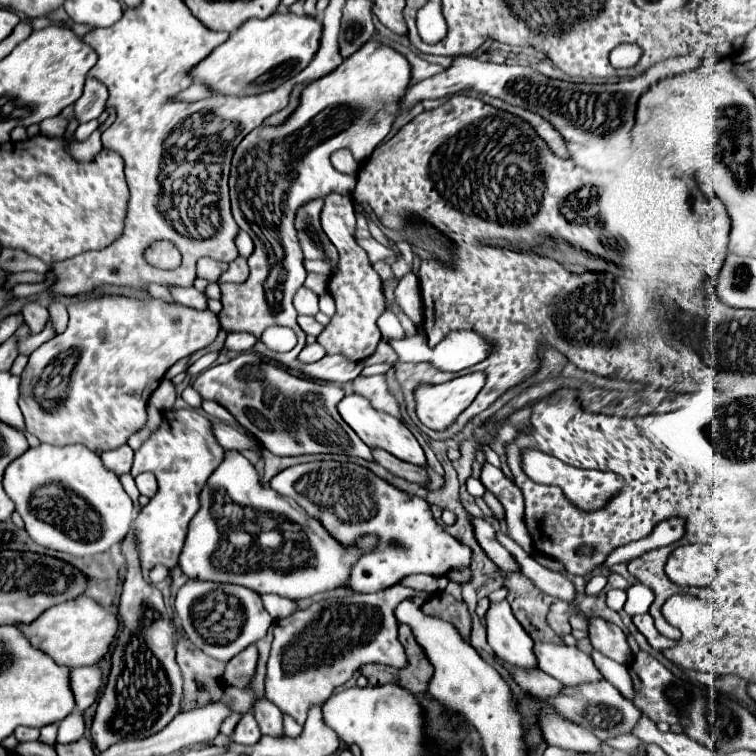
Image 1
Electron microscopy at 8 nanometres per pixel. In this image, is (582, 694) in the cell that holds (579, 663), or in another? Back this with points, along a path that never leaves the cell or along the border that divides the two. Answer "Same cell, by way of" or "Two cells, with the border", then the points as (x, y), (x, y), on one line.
Two cells, with the border (566, 686), (574, 687), (577, 685), (591, 684), (592, 682), (599, 682), (604, 680)

